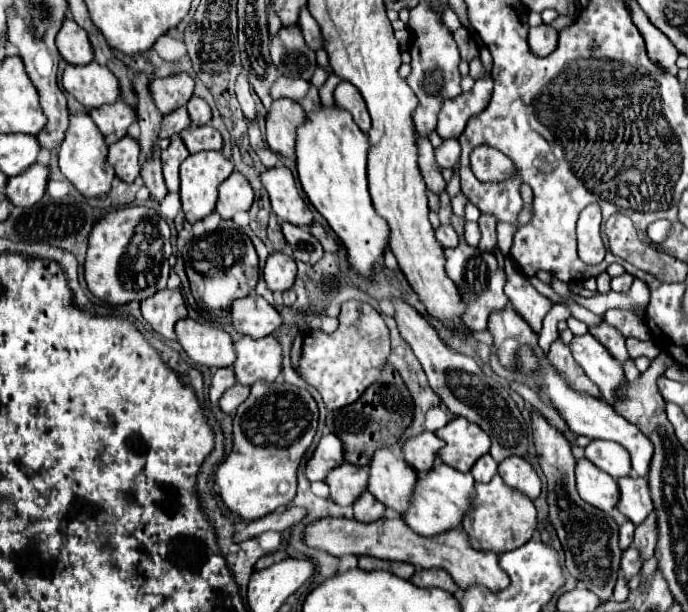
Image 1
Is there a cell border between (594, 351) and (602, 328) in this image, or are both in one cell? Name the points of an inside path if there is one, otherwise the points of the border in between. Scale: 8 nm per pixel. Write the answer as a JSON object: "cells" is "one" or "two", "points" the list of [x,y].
{"cells":"two","points":[[588,333],[597,338],[616,360],[623,363]]}

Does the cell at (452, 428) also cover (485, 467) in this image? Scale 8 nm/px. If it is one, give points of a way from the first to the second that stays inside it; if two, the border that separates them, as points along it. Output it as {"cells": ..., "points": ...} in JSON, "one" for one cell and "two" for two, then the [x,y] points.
{"cells":"two","points":[[469,473],[469,471],[472,469],[472,466],[474,466],[474,464],[482,456],[484,456],[484,454],[489,453]]}

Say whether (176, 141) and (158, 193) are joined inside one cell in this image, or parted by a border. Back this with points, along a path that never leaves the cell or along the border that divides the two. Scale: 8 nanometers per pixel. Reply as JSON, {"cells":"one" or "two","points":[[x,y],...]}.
{"cells":"two","points":[[161,150],[161,167],[163,170],[163,177],[166,186],[168,187],[168,192]]}

